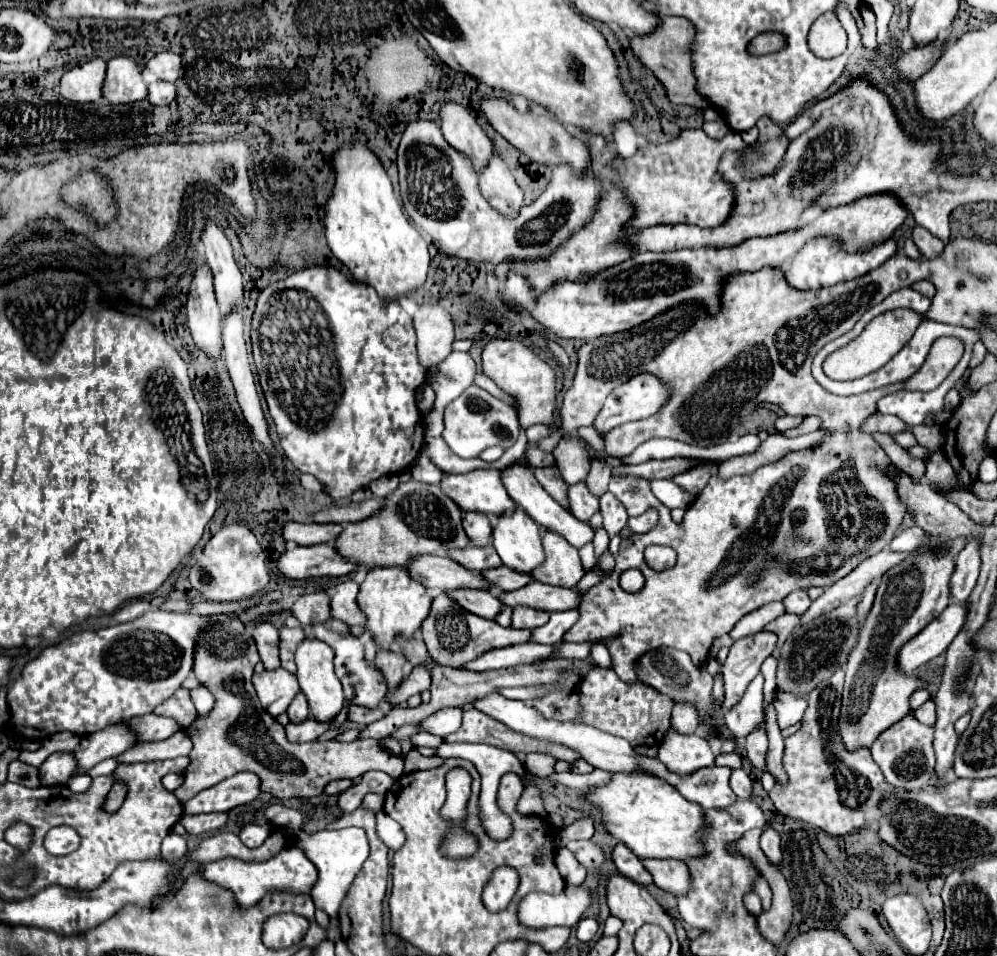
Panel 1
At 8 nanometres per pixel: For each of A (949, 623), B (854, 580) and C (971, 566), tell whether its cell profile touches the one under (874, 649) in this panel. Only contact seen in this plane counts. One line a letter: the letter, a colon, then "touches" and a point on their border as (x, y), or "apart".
A: touches (912, 638)
B: touches (894, 566)
C: touches (953, 570)

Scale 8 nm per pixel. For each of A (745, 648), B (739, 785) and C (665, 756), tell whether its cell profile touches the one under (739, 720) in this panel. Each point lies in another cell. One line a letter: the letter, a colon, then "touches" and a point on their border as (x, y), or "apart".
A: touches (743, 693)
B: apart
C: apart

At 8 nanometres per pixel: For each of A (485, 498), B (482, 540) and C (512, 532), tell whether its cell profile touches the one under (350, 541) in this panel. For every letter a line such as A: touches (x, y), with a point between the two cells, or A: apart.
A: touches (449, 497)
B: touches (464, 530)
C: apart

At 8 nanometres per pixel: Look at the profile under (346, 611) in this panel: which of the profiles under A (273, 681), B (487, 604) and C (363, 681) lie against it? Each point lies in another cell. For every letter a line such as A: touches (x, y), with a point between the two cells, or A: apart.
A: apart
B: apart
C: touches (340, 619)

